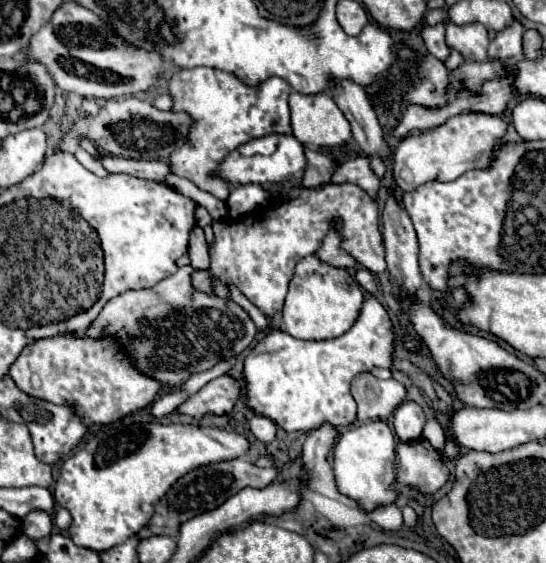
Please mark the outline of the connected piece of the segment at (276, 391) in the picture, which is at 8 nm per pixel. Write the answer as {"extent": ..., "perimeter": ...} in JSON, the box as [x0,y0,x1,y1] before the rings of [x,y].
{"extent":[243,267,395,433],"perimeter":[[[364,267],[357,268],[355,277],[373,297],[363,303],[357,321],[347,333],[335,339],[303,341],[271,327],[245,357],[243,377],[249,407],[257,415],[269,417],[287,433],[311,431],[325,421],[337,427],[355,423],[355,401],[349,393],[351,379],[359,373],[371,371],[373,367],[391,367],[393,363],[395,331],[387,311],[375,299],[375,279]]]}

